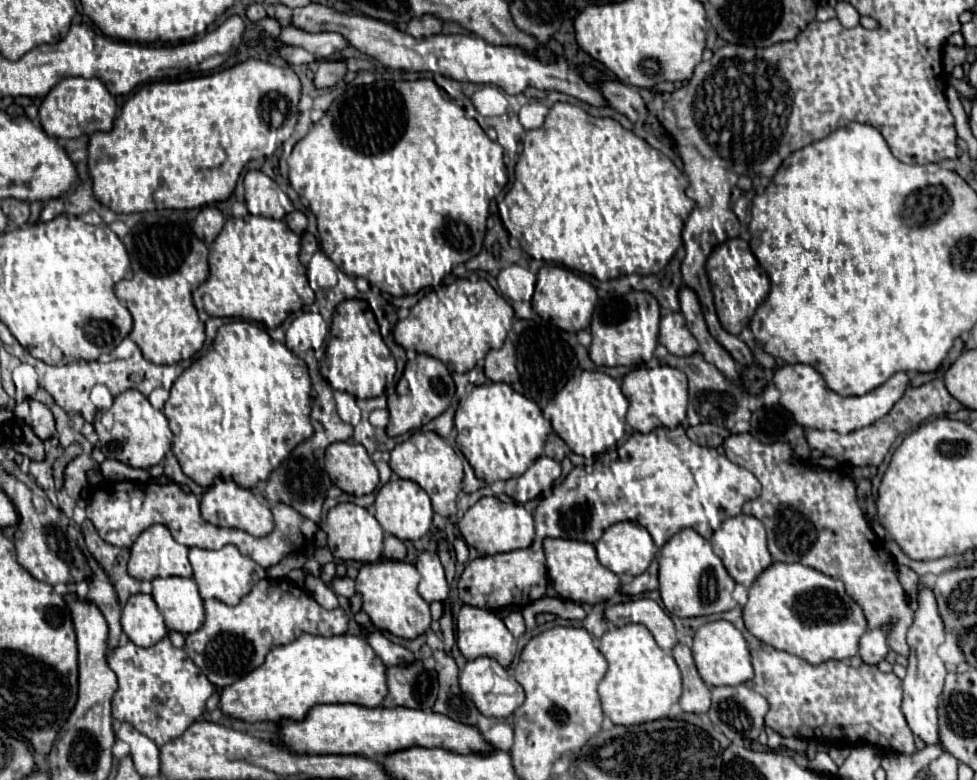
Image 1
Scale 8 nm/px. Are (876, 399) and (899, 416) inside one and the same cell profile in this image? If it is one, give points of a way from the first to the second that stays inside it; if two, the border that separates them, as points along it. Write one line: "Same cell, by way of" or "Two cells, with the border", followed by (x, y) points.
Two cells, with the border (853, 431), (870, 426), (879, 418), (886, 416), (891, 411), (891, 408), (904, 396), (908, 385), (910, 385)

